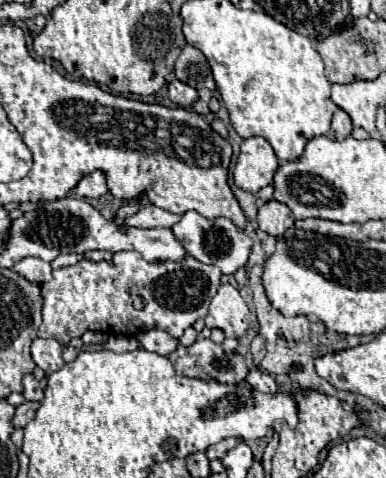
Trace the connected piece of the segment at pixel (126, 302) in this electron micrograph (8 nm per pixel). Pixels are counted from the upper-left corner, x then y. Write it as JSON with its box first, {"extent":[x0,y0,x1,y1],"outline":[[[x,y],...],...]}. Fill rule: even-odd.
{"extent":[38,251,220,347],"outline":[[[118,251],[112,261],[82,259],[72,267],[56,269],[52,279],[42,285],[44,321],[38,335],[56,339],[62,347],[82,337],[84,331],[134,335],[134,331],[162,329],[178,339],[186,327],[206,317],[220,277],[216,265],[204,265],[190,255],[180,263],[148,263],[134,251]]]}

